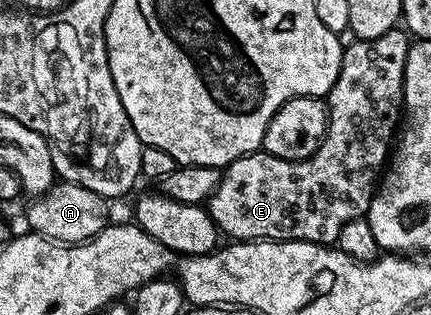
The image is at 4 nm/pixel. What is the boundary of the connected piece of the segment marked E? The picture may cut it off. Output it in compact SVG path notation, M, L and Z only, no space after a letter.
M394 27L381 34L381 38L357 38L343 49L339 77L325 97L328 107L325 138L309 159L286 160L260 150L237 158L222 169L217 190L209 201L209 211L216 228L224 237L235 242L304 240L331 246L338 241L346 224L366 217L381 173L388 163L393 137L403 112L403 79L408 47L408 33Z

